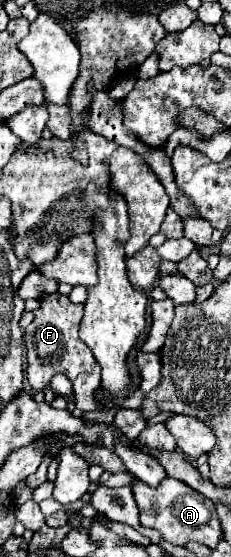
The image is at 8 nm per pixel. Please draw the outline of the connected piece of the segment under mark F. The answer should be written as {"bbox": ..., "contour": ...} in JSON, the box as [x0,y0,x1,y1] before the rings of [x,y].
{"bbox":[25,292,101,411],"contour":[[[53,292],[51,296],[43,296],[39,300],[39,308],[33,312],[35,320],[29,324],[25,332],[27,346],[27,382],[33,390],[47,390],[49,382],[55,374],[65,374],[73,384],[75,406],[83,411],[97,411],[97,402],[93,392],[101,384],[101,368],[79,338],[79,324],[83,318],[83,304],[73,304],[69,296]]]}

